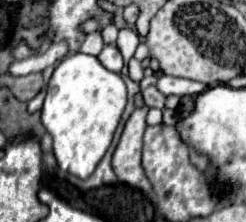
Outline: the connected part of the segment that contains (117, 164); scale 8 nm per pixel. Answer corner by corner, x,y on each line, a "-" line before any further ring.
138,108
128,118
122,136
116,144
116,150
112,154
112,168
120,182
138,188
146,194
152,192
152,186
142,170
140,154
142,154
142,134
146,130
146,112
148,108

